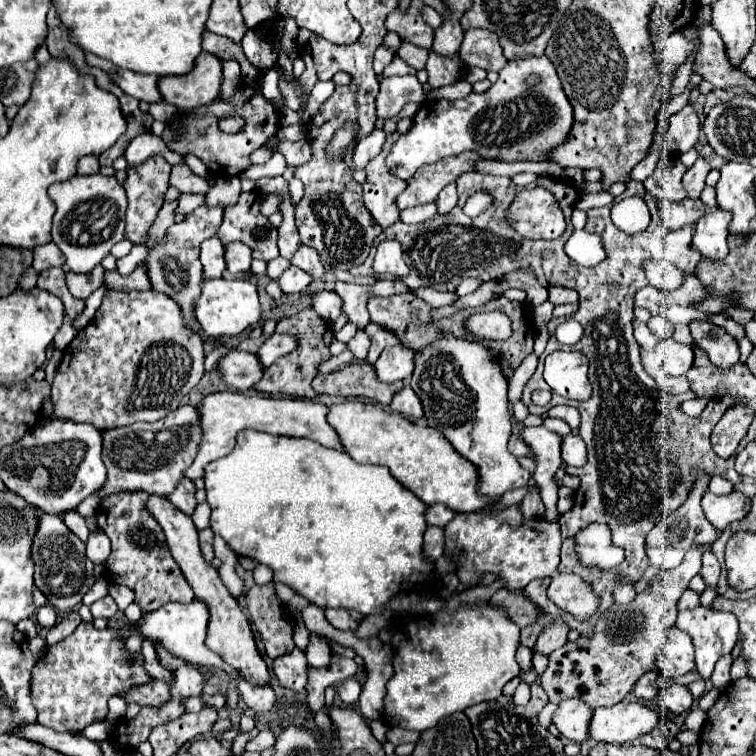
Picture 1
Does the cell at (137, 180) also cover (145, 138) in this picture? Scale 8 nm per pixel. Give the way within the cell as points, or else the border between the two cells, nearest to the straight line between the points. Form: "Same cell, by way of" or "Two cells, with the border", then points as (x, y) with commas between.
Two cells, with the border (129, 166), (138, 166), (140, 165), (140, 163), (146, 161), (146, 159), (149, 159), (152, 155), (163, 155), (165, 160), (170, 163)

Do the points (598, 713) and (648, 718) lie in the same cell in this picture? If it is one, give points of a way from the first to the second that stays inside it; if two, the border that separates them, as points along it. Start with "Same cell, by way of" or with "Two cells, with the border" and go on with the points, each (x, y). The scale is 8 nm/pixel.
Same cell, by way of (622, 717)

